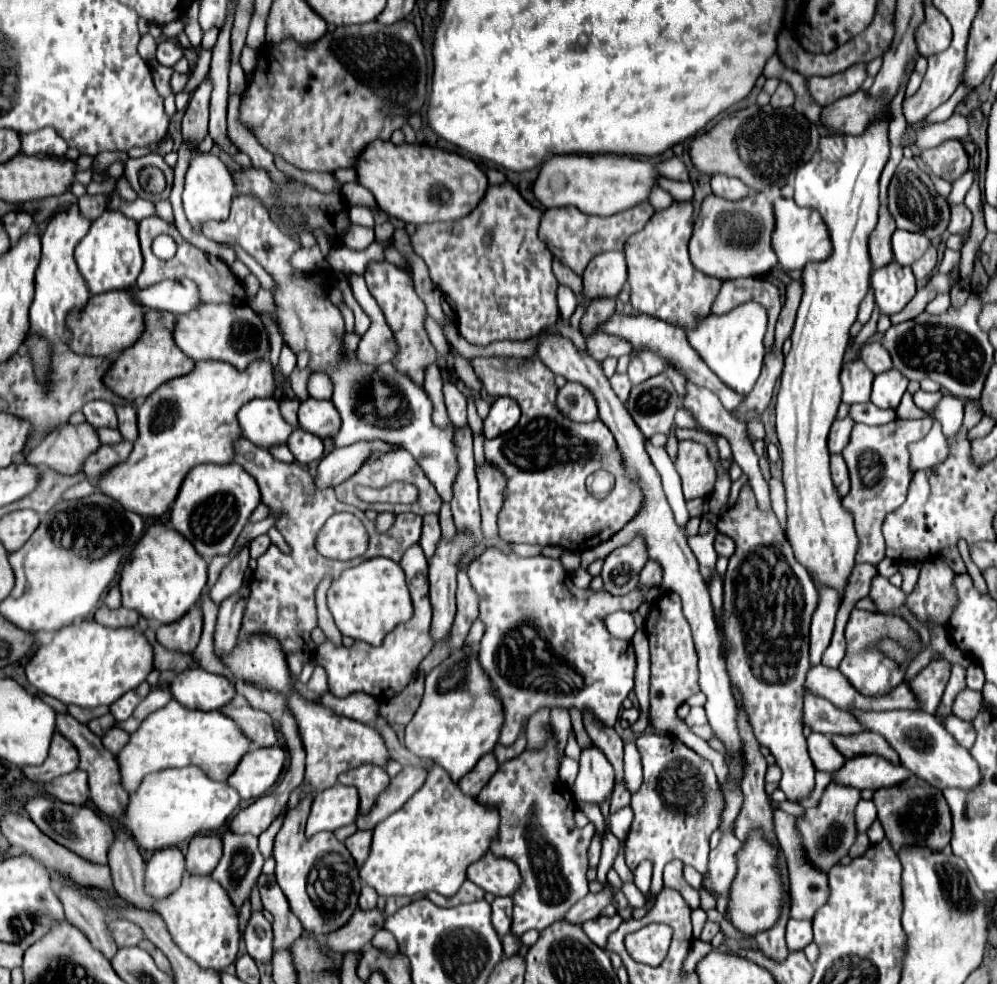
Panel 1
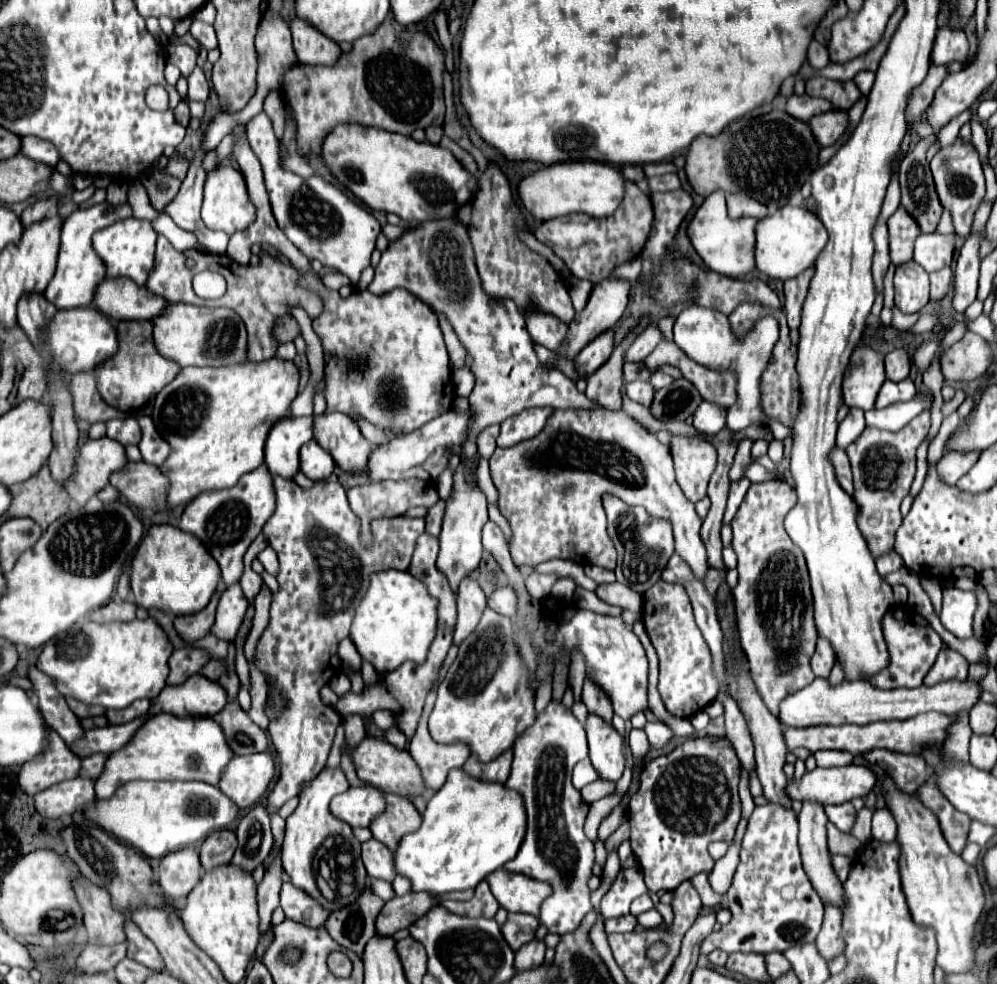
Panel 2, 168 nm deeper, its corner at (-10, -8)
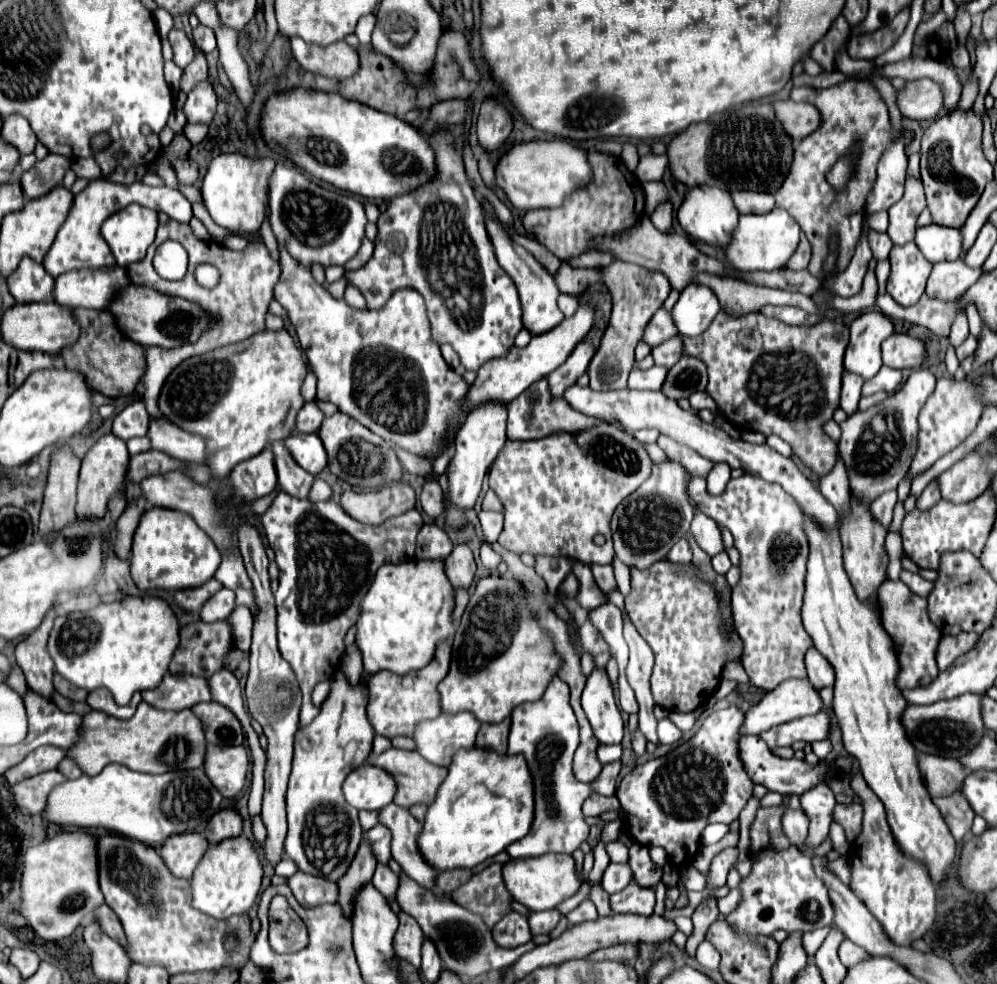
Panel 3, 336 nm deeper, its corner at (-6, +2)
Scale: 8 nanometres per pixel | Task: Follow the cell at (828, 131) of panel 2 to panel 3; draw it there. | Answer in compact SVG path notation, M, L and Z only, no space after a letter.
M777 100L773 102L773 110L777 112L777 120L785 124L785 132L789 132L793 142L803 140L821 124L821 116L813 104L797 104L793 100Z

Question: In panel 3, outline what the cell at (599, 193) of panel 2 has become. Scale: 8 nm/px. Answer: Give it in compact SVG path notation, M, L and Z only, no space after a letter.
M533 140L515 144L505 152L495 166L495 182L505 192L509 202L519 210L557 208L563 198L591 182L591 168L585 150L565 140Z

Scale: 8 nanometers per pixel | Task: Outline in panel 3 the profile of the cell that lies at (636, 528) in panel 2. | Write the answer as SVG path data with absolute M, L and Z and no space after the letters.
M663 460L661 464L653 464L653 472L641 488L637 488L629 498L621 502L615 510L611 520L613 530L613 544L615 556L623 560L627 566L647 568L653 562L667 556L673 544L687 536L691 520L693 520L693 506L689 504L687 496L687 470L683 464L675 460Z

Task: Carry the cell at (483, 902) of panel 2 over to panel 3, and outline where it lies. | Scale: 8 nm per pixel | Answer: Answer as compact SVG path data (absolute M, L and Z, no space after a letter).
M489 864L451 894L453 902L481 916L489 928L493 928L505 914L509 914L513 904L513 896L509 896L509 890L501 880L501 868L503 864Z

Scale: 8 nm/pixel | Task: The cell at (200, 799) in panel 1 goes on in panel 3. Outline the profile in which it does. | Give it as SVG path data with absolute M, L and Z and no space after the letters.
M109 764L103 768L101 776L81 776L77 780L65 780L49 794L49 804L45 806L45 818L59 826L79 826L79 828L103 828L109 832L123 834L131 840L139 840L149 846L163 844L169 836L201 830L207 820L221 808L223 796L213 788L203 768L177 770L165 774L141 774L133 772L121 764Z

